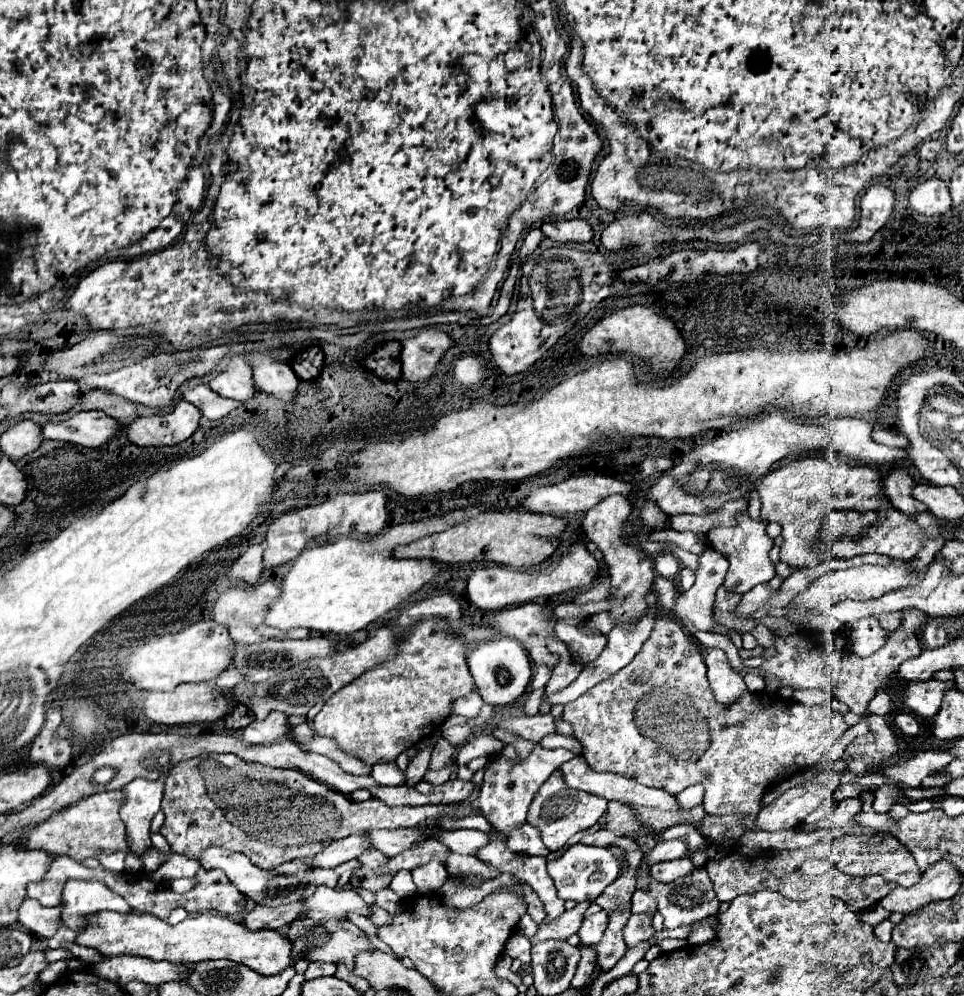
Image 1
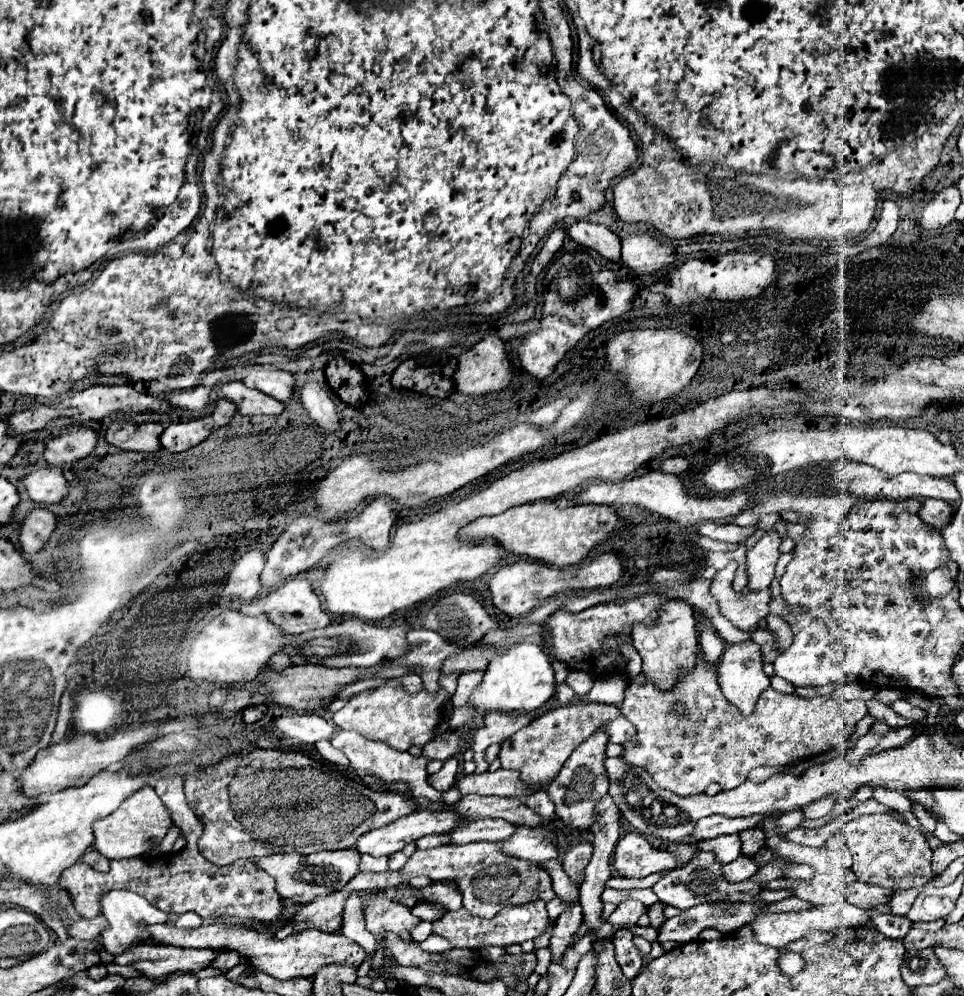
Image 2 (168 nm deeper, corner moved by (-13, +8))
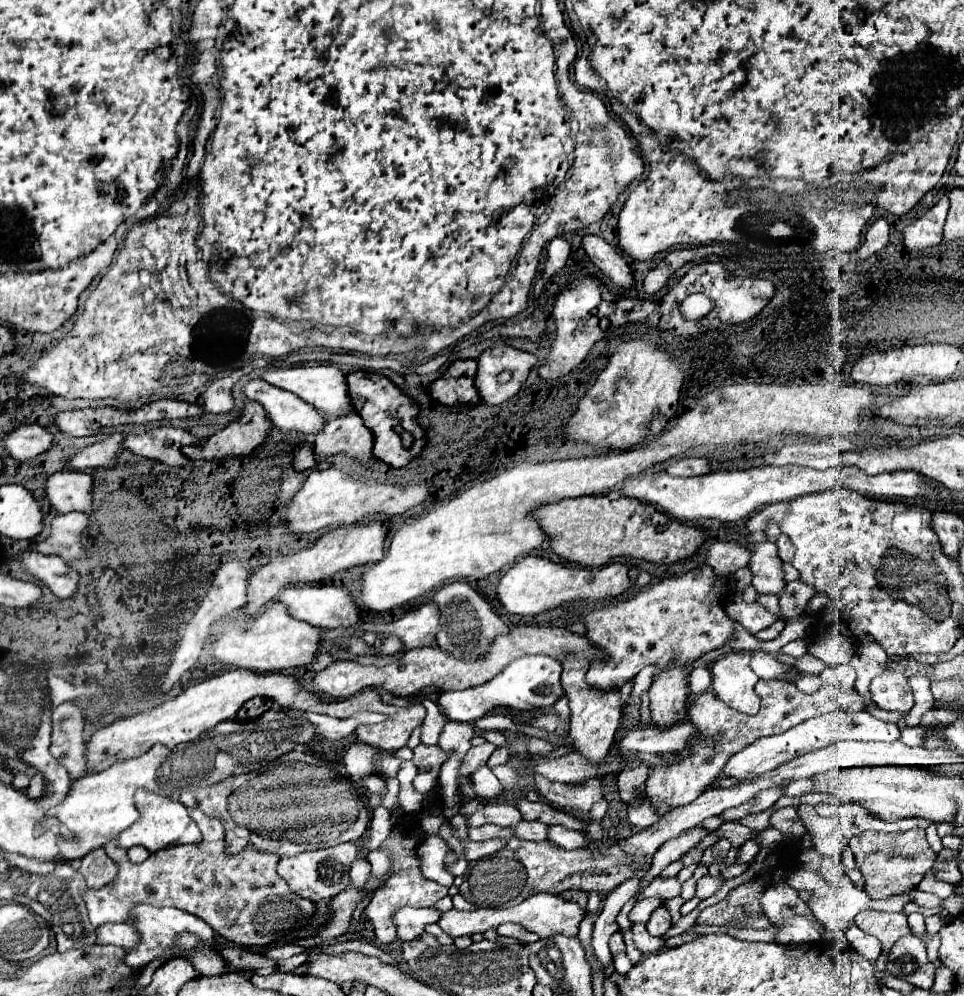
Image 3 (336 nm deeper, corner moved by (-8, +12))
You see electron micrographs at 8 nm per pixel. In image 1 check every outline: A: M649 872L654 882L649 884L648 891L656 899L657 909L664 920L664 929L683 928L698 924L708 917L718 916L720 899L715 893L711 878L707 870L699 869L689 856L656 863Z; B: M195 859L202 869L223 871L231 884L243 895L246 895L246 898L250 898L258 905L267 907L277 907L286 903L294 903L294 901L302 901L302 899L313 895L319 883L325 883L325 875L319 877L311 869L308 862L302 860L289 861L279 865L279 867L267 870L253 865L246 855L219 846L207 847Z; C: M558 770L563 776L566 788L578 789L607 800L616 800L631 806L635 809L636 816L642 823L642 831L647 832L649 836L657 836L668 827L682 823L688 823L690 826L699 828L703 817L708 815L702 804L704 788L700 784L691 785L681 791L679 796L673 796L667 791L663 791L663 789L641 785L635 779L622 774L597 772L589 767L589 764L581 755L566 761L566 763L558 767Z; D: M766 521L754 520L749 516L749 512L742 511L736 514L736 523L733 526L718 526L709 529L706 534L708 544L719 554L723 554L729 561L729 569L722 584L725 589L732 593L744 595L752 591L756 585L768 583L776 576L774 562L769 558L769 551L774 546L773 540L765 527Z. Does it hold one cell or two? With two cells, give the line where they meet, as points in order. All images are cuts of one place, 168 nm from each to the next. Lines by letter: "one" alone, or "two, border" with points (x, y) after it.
A: two, border (698, 869), (692, 870), (688, 874), (684, 874), (670, 882), (654, 880)
B: one
C: two, border (676, 796), (675, 800), (682, 808), (687, 809), (701, 804)
D: one

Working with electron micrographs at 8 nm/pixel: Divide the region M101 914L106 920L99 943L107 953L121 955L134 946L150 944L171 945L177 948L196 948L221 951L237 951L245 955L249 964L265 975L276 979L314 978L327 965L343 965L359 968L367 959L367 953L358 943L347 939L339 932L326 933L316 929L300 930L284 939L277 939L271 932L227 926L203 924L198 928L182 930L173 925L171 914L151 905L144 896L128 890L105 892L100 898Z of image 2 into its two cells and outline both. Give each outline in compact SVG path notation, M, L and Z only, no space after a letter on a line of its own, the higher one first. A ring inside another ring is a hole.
M112 890L105 892L100 898L101 914L106 920L106 928L102 929L101 940L99 943L107 953L112 955L121 955L134 946L150 944L153 942L152 934L149 934L147 928L150 925L163 924L171 922L171 914L165 913L151 905L144 896L138 895L128 890Z
M173 922L150 925L147 930L152 934L153 943L171 945L177 948L196 948L221 951L237 951L245 955L249 964L265 975L276 979L314 978L321 968L327 965L343 965L359 968L367 959L367 953L358 943L347 939L339 932L326 933L316 929L300 930L284 939L277 939L271 932L227 926L225 924L203 924L198 928L182 930Z

